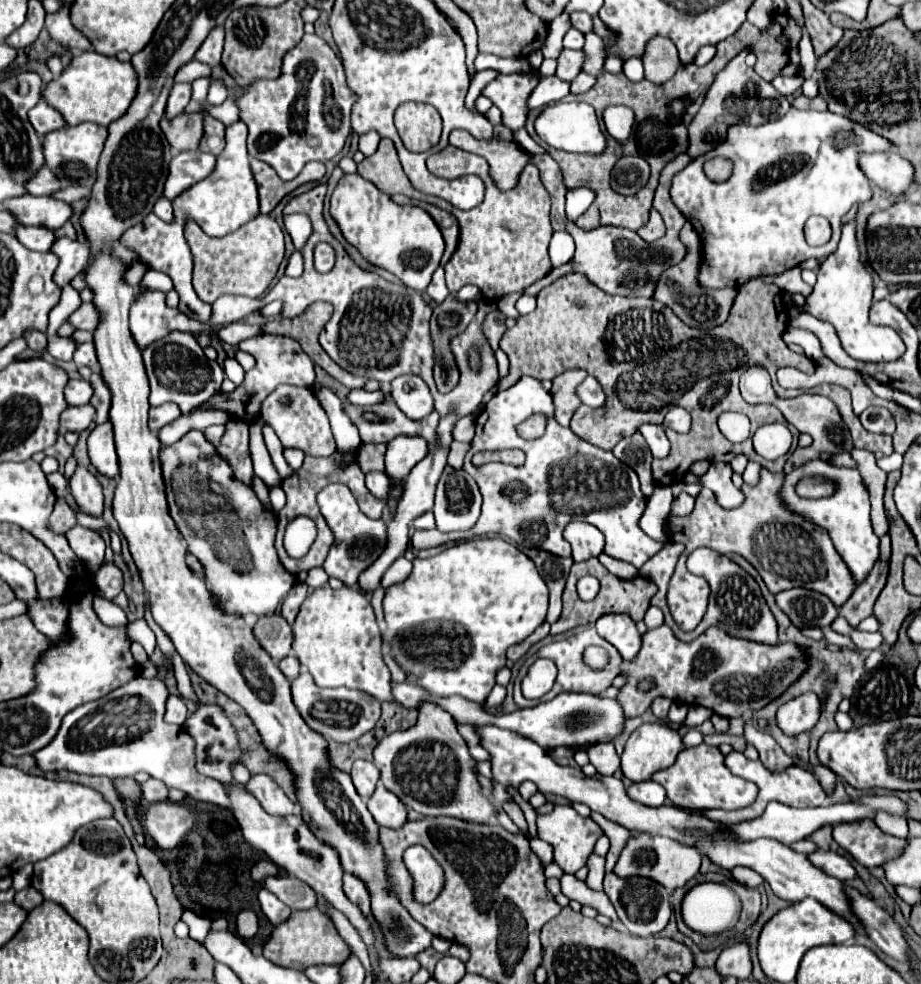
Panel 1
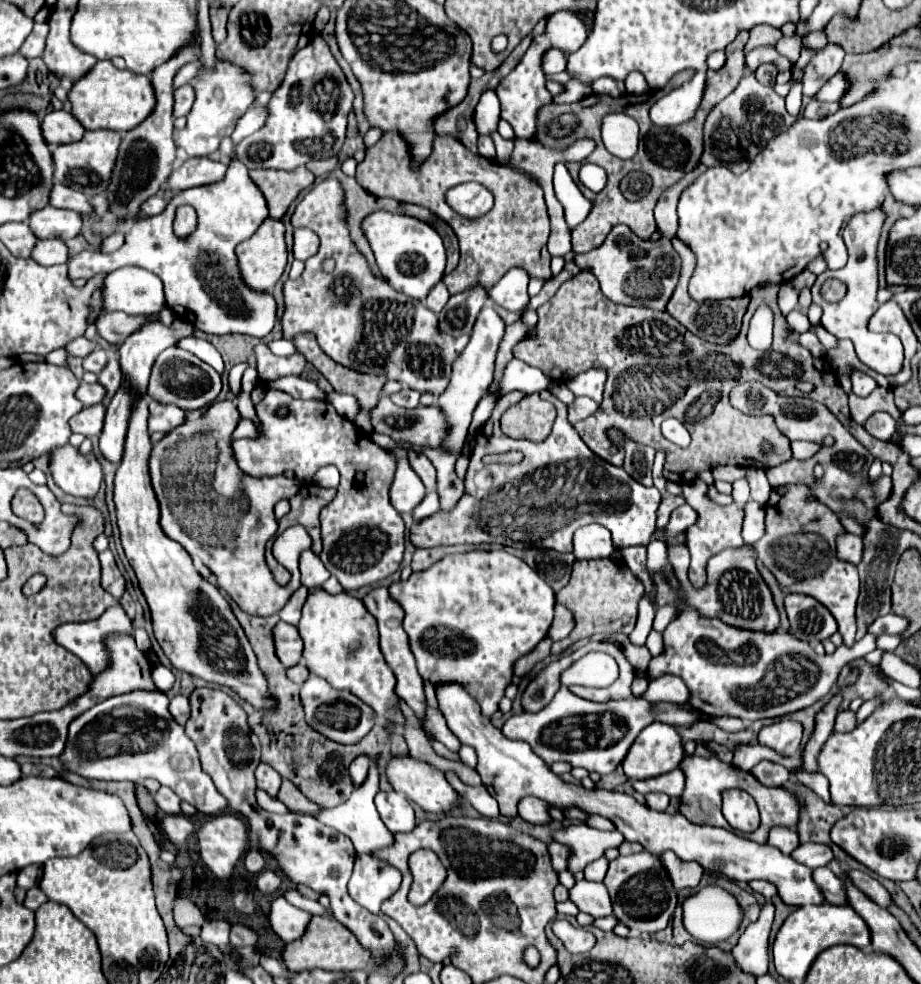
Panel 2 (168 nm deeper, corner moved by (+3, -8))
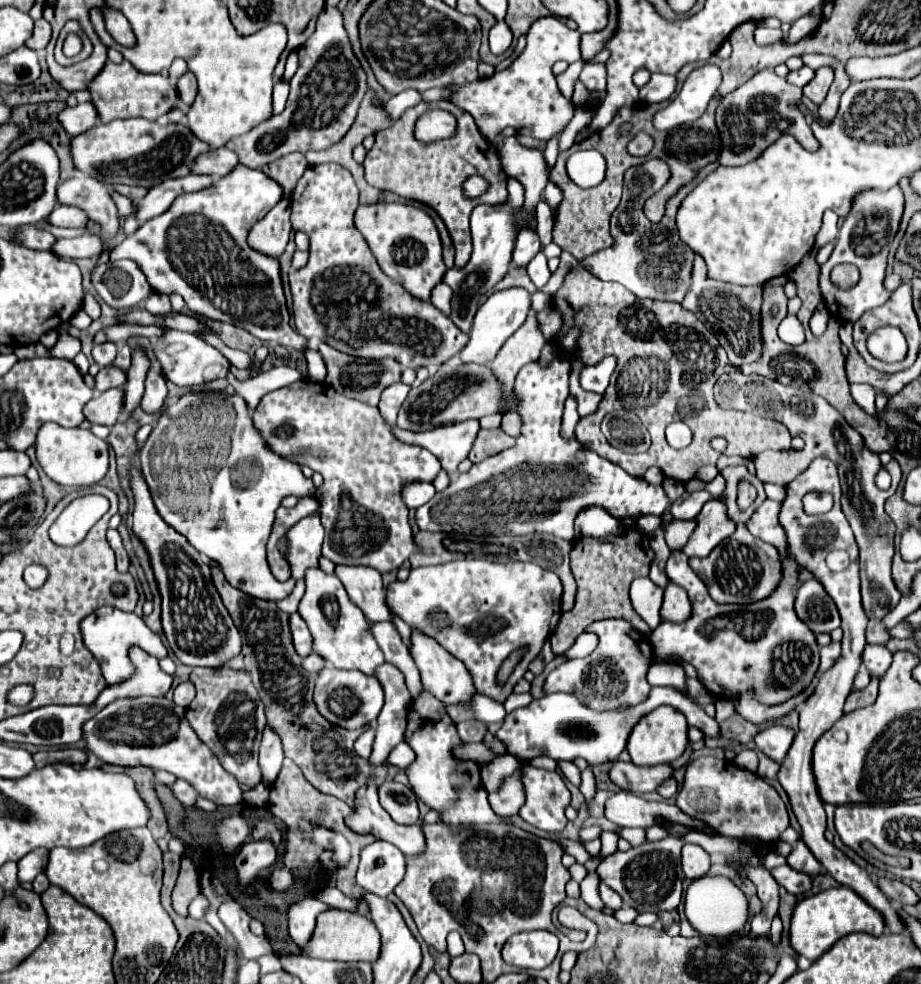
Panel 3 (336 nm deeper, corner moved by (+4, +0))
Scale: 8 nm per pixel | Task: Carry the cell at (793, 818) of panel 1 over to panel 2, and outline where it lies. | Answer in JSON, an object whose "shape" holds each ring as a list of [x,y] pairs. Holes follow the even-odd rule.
{"shape":[[[774,826],[768,834],[768,844],[780,848],[780,852],[784,854],[790,854],[800,844],[798,832],[786,826]]]}

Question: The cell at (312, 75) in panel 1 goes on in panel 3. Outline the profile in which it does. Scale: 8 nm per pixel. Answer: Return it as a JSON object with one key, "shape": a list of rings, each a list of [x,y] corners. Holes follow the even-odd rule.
{"shape":[[[327,8],[317,18],[315,34],[299,48],[299,70],[291,78],[291,94],[285,110],[265,120],[259,128],[229,140],[227,148],[231,148],[247,168],[261,168],[291,152],[327,150],[353,126],[367,90],[367,72],[353,54],[349,34],[343,26],[343,14],[337,8]]]}

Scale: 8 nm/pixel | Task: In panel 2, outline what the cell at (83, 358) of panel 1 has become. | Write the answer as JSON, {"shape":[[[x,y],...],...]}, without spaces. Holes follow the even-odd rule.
{"shape":[[[94,350],[94,352],[90,352],[90,354],[84,358],[84,362],[82,362],[84,370],[86,370],[86,372],[94,372],[94,374],[98,374],[100,368],[104,368],[104,364],[106,364],[106,352],[104,352],[104,350]]]}

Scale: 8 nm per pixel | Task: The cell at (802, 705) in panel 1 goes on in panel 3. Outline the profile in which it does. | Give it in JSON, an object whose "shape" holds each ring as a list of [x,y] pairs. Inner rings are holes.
{"shape":[[[773,724],[755,736],[755,744],[757,744],[757,750],[763,752],[765,756],[769,756],[771,760],[783,762],[789,746],[793,742],[793,736],[795,736],[795,732],[791,728]]]}

